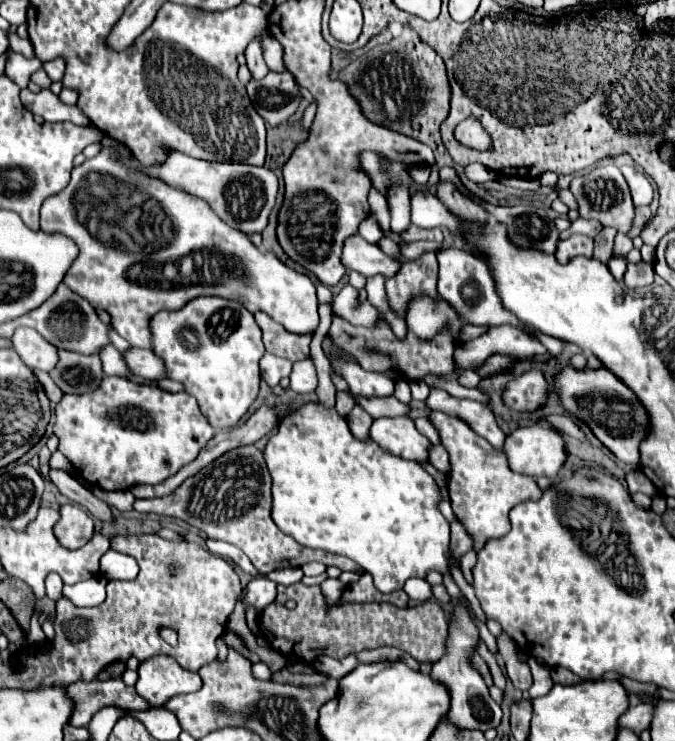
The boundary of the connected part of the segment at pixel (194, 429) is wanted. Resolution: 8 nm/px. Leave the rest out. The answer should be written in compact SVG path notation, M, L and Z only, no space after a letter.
M105 377L93 393L65 395L55 409L59 451L81 477L107 491L129 489L139 483L157 485L187 463L217 433L189 393L169 393L157 385Z

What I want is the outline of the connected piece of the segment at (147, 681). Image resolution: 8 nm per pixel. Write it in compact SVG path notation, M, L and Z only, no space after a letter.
M149 657L139 665L139 679L135 691L151 705L163 707L175 695L193 693L201 689L203 681L199 673L183 669L171 657Z

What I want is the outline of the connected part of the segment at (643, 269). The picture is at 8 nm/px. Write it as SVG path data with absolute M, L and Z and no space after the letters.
M639 261L639 263L627 263L627 273L625 273L625 285L629 289L637 287L647 287L655 279L655 271L649 263Z

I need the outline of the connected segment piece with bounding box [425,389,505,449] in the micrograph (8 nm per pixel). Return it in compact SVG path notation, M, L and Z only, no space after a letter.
M431 389L431 395L427 397L425 405L431 411L441 411L451 417L457 417L465 421L477 435L485 437L493 447L501 449L505 441L505 433L497 427L493 413L473 399L457 399L441 389Z

